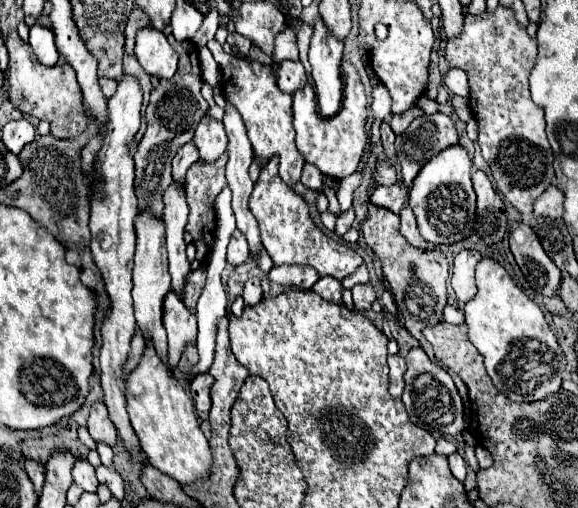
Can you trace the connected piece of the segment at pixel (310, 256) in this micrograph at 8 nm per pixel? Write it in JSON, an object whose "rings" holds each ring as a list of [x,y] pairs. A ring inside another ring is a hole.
{"rings":[[[272,156],[262,166],[260,178],[254,184],[248,206],[250,206],[250,212],[254,214],[254,218],[258,220],[262,244],[276,266],[280,266],[280,264],[308,264],[320,276],[334,276],[336,280],[342,280],[362,264],[362,256],[356,250],[352,250],[344,244],[338,244],[336,240],[324,236],[320,232],[320,228],[314,226],[314,222],[308,214],[308,204],[298,194],[294,194],[286,182],[280,180],[278,156]]]}

